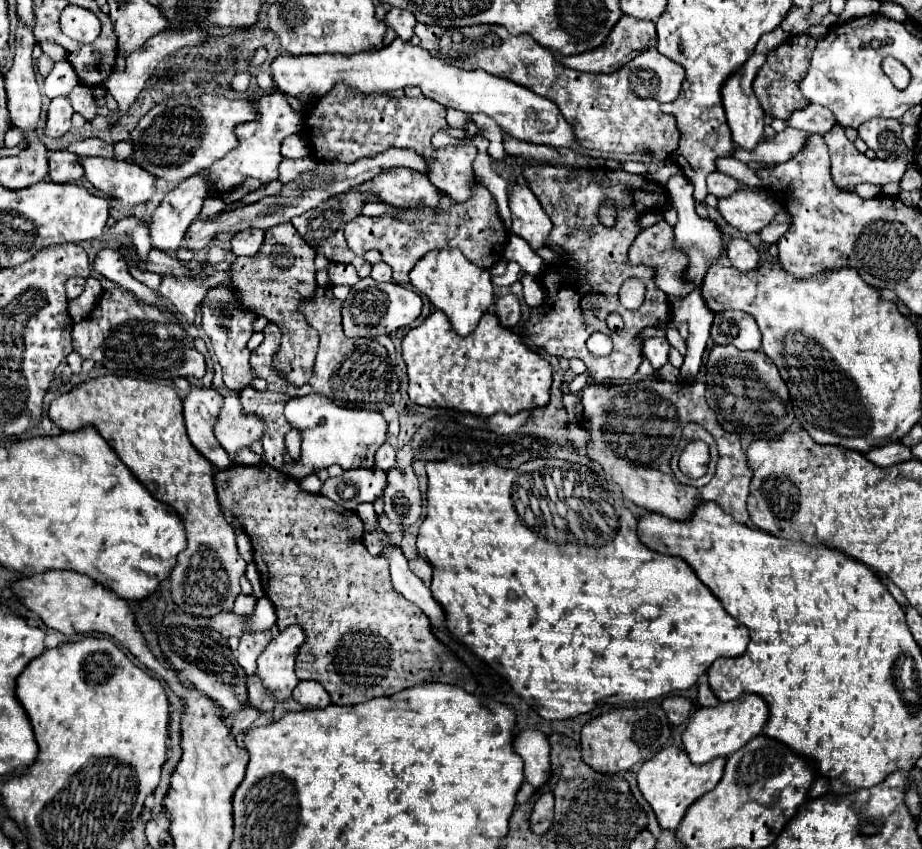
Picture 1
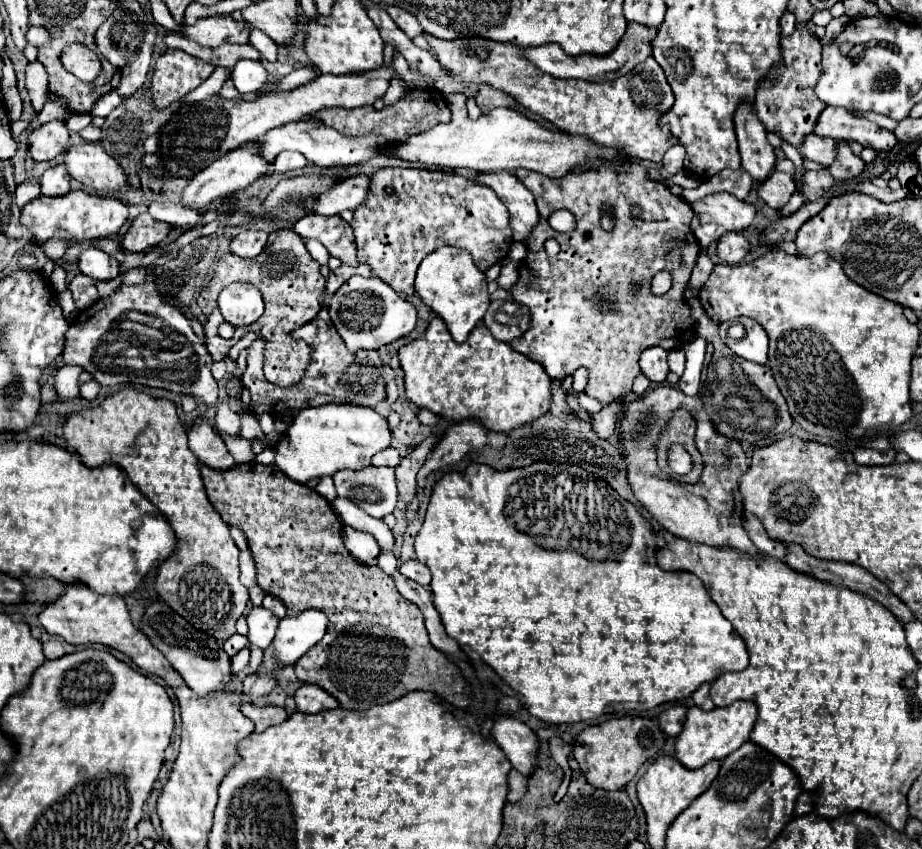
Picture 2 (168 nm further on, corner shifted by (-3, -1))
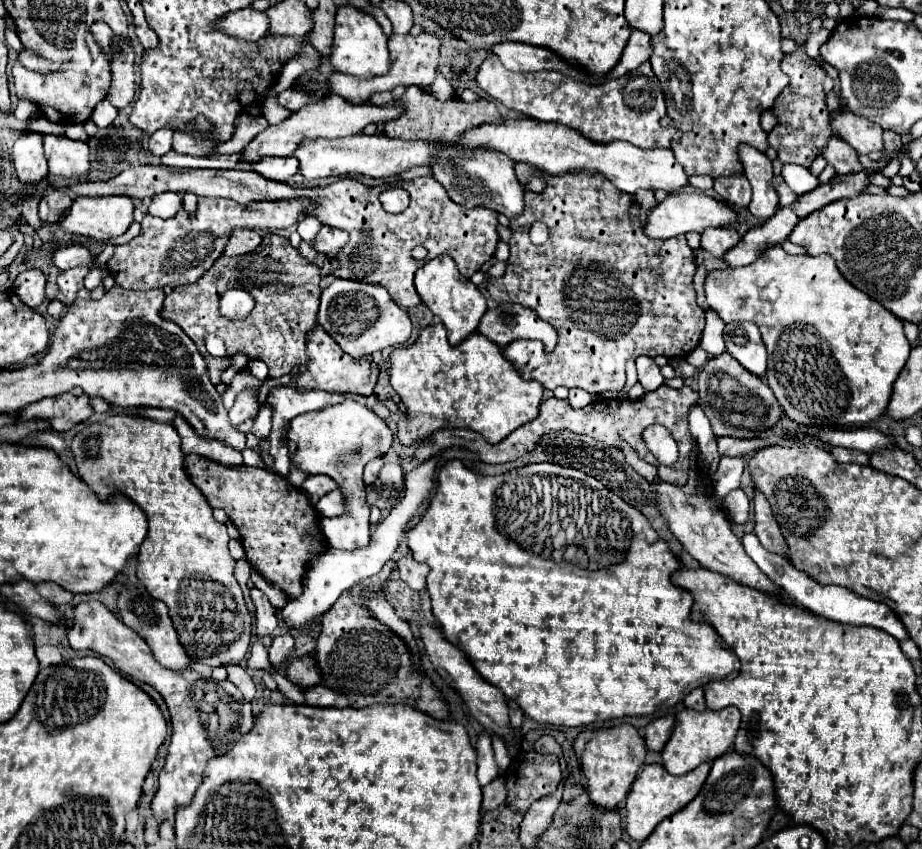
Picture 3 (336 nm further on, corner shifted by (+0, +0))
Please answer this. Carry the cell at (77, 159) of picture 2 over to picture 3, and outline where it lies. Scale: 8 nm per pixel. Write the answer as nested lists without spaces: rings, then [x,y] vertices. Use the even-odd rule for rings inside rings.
[[[45,135],[45,157],[49,161],[49,173],[59,177],[83,177],[89,175],[91,151],[85,141],[73,141],[65,135]]]

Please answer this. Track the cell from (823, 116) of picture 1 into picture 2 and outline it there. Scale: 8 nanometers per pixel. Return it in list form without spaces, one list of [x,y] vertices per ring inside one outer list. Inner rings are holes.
[[[828,106],[820,114],[820,120],[816,122],[816,134],[844,142],[854,140],[874,150],[892,150],[898,142],[890,130],[884,130],[874,122],[858,118],[850,110],[836,106]]]

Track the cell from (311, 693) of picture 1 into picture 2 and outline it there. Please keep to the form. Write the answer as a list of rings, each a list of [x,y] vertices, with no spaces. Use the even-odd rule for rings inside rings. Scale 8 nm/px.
[[[302,684],[302,688],[294,694],[294,700],[298,710],[306,714],[318,714],[322,710],[338,708],[338,700],[334,696],[328,696],[328,692],[316,688],[314,684]]]

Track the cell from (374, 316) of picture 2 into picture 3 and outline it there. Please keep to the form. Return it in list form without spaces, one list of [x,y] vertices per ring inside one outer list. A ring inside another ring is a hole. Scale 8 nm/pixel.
[[[335,279],[323,289],[317,323],[355,359],[383,351],[385,347],[403,345],[411,335],[411,319],[407,311],[393,303],[385,287],[379,283],[357,283],[353,279]]]

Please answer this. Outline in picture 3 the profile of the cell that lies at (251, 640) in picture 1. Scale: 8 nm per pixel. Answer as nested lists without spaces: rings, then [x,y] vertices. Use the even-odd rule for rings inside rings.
[[[255,587],[251,589],[251,599],[255,603],[255,619],[257,619],[255,633],[259,639],[267,639],[277,629],[277,623],[279,623],[277,611],[269,603],[269,599],[265,599],[265,595],[261,595],[261,591],[257,591]]]

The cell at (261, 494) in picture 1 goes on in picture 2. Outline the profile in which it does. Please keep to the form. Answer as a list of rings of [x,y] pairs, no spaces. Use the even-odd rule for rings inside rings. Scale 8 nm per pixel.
[[[258,462],[236,464],[224,472],[202,466],[200,474],[208,492],[208,500],[214,502],[214,508],[222,520],[230,526],[238,526],[246,534],[248,548],[256,562],[256,584],[268,594],[278,596],[288,608],[290,616],[308,608],[322,610],[328,616],[326,636],[294,666],[298,680],[324,688],[340,702],[342,708],[348,710],[368,710],[376,704],[398,700],[412,690],[432,692],[454,708],[466,708],[470,704],[470,686],[460,676],[458,666],[454,666],[440,650],[430,644],[420,608],[402,598],[394,586],[394,580],[384,570],[358,564],[346,552],[342,540],[342,522],[332,512],[328,500],[324,500],[306,484],[288,480],[288,476],[284,476],[284,472],[280,472],[276,466],[262,466]]]

